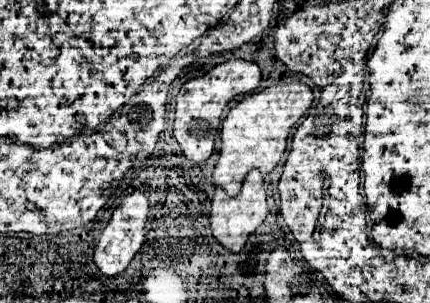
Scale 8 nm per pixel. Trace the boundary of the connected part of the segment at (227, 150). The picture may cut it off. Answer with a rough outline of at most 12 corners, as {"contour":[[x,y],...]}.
{"contour":[[301,81],[245,95],[225,117],[213,183],[269,173],[313,103]]}

